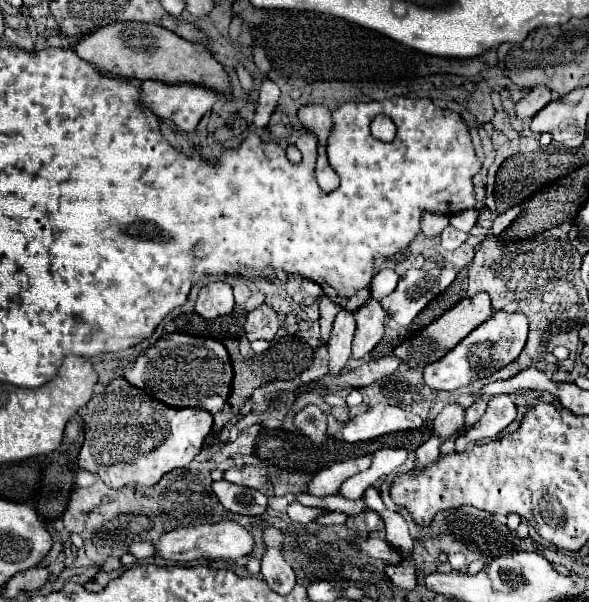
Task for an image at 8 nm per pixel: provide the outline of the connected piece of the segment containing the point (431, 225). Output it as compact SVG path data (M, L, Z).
M427 212L421 220L421 234L427 238L439 236L443 232L443 228L449 224L449 218L445 218L443 214L431 214Z

